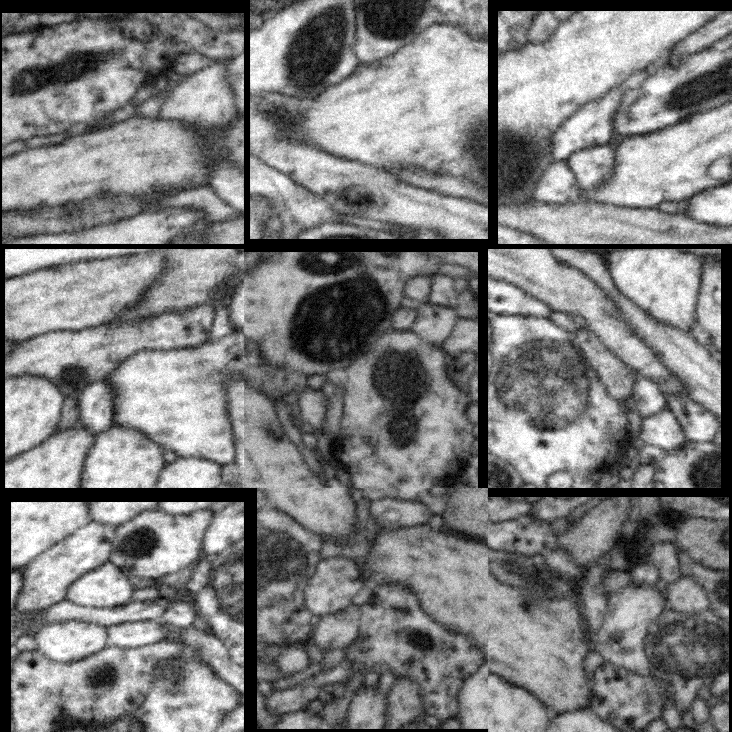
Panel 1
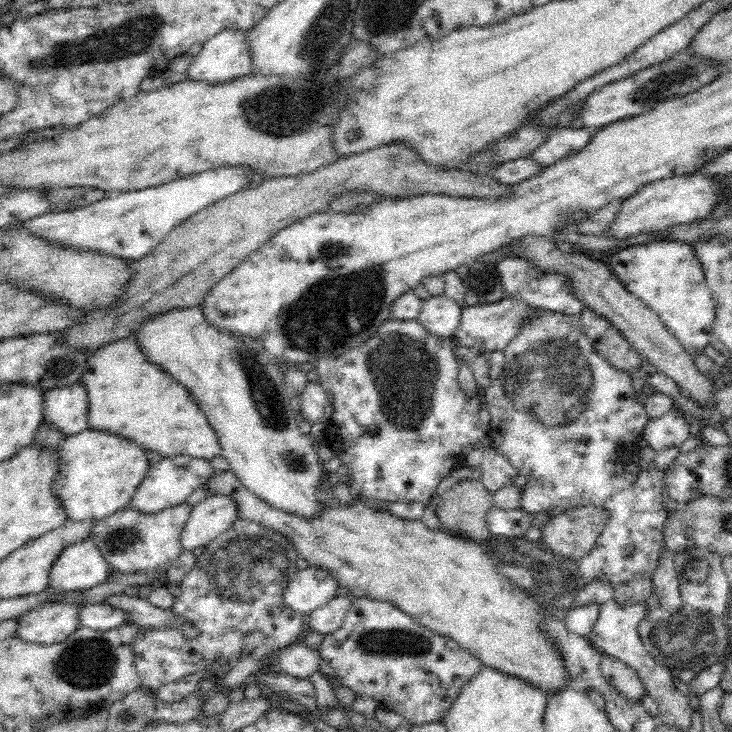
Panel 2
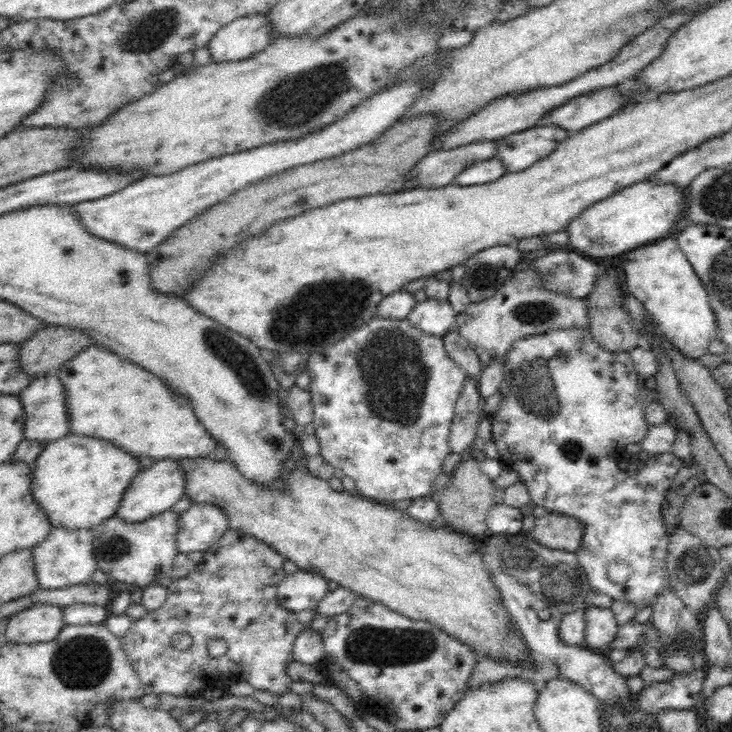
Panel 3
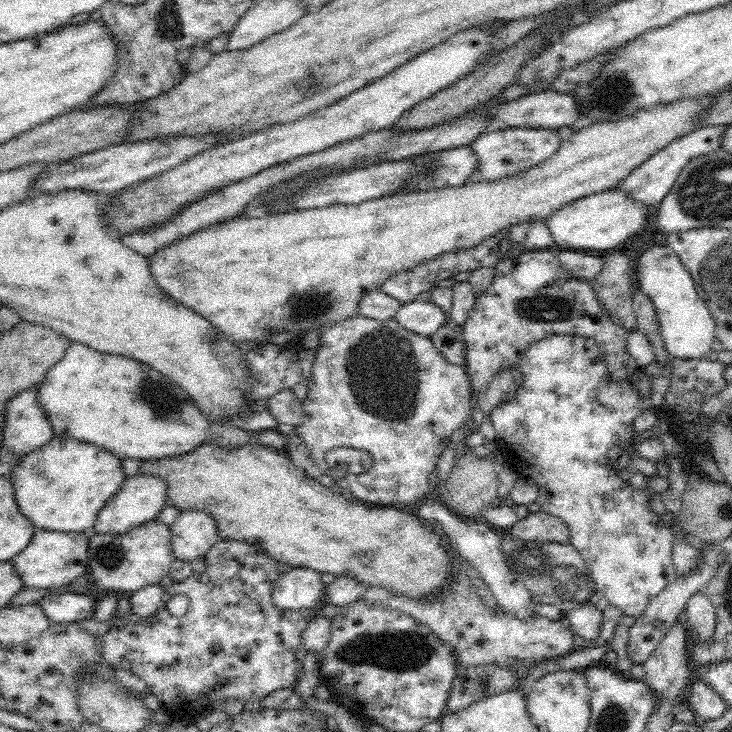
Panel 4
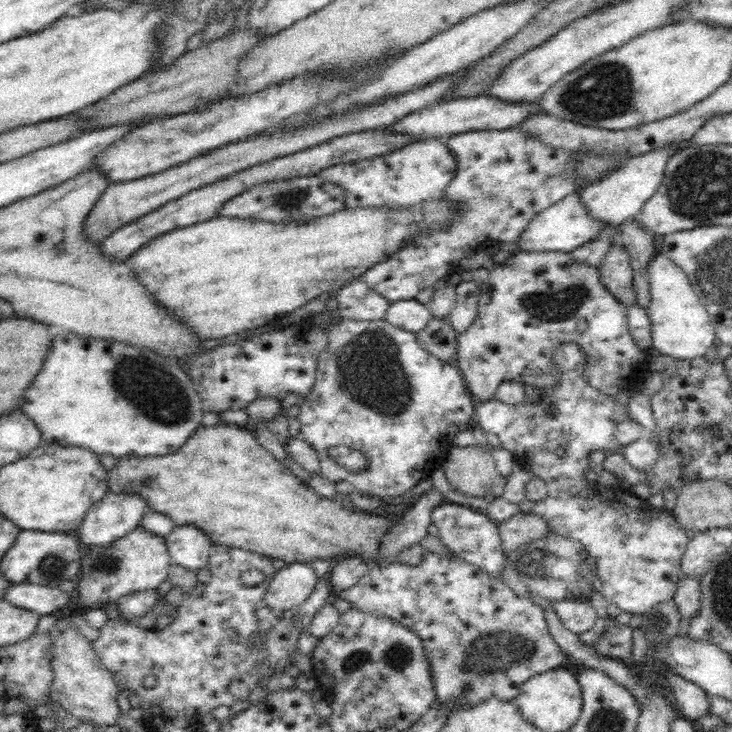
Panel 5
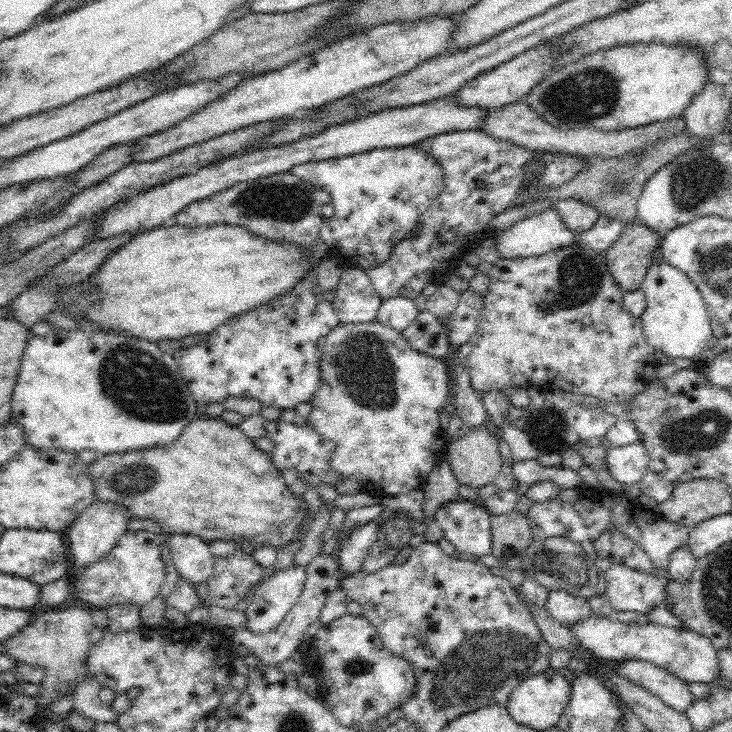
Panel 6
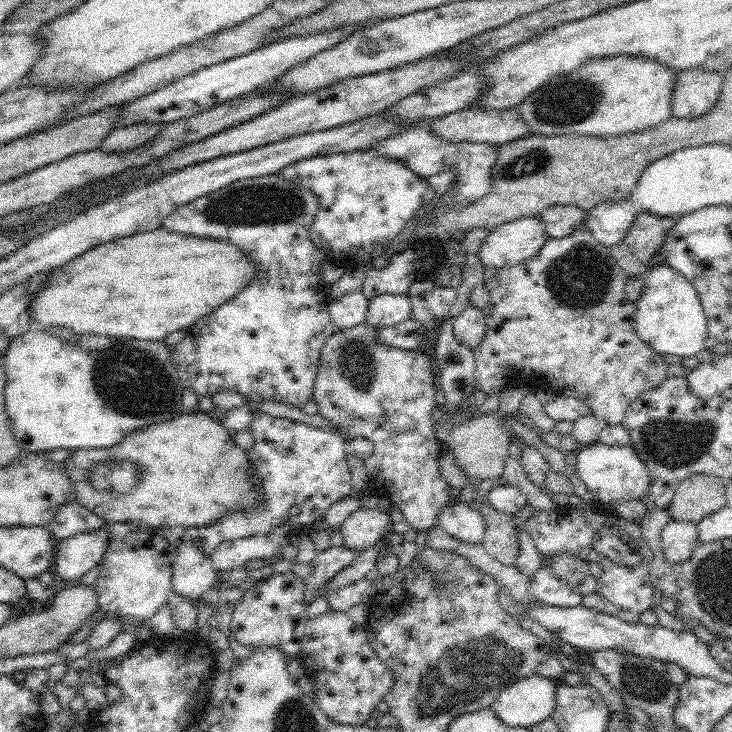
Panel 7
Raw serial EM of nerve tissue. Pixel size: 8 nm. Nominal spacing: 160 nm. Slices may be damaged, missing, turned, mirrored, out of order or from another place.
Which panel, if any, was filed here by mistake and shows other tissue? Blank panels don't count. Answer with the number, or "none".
none

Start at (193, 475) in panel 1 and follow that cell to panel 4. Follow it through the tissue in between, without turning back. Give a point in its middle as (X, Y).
(141, 497)

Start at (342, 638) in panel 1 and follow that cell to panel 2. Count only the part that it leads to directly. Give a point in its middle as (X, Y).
(329, 619)

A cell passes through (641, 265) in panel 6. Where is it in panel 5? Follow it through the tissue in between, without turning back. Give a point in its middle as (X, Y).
(616, 272)

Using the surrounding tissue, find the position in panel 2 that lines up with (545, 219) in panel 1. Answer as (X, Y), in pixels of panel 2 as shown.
(535, 209)

